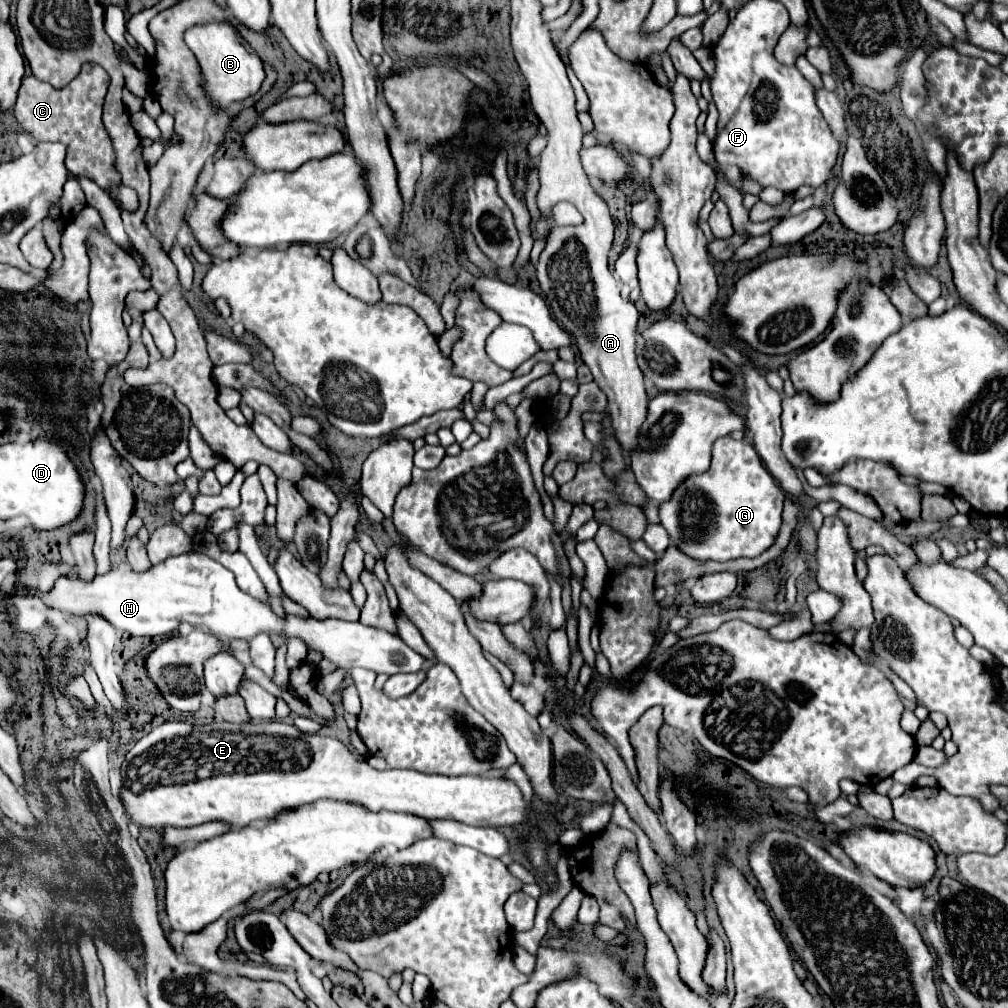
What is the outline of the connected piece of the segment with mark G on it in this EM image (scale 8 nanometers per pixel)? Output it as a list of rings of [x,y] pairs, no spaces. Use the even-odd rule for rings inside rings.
[[[721,437],[713,445],[711,467],[705,473],[687,477],[673,491],[671,499],[659,507],[659,517],[661,517],[661,525],[669,533],[671,543],[691,559],[697,559],[697,561],[731,561],[731,559],[739,559],[739,557],[751,559],[751,557],[759,557],[763,551],[767,551],[775,543],[779,527],[781,527],[783,499],[785,499],[785,493],[781,491],[775,477],[765,469],[765,465],[761,463],[761,457],[753,449],[753,445],[743,443],[743,441],[735,441],[733,437]],[[689,497],[693,497],[697,501],[701,497],[705,497],[705,503],[709,507],[707,515],[703,517],[705,529],[701,529],[701,539],[687,539],[685,537],[685,521],[681,519],[681,513],[683,513],[683,503],[689,501]]]

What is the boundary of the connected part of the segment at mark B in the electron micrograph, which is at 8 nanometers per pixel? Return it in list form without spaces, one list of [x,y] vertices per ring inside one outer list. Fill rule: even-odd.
[[[207,21],[203,25],[193,25],[185,33],[185,43],[197,57],[201,75],[205,79],[203,89],[209,101],[217,103],[219,109],[227,109],[235,101],[245,101],[261,89],[265,79],[263,61],[229,21]]]

